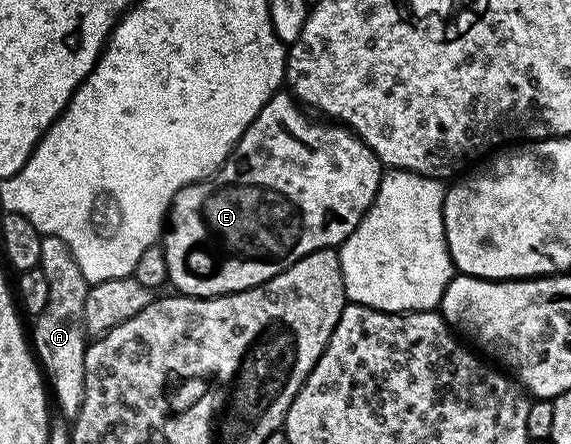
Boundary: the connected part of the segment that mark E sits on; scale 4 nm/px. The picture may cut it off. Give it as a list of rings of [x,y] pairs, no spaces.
[[[279,89],[272,98],[260,109],[260,113],[248,125],[248,129],[238,138],[238,144],[232,149],[232,153],[222,162],[222,166],[207,179],[201,179],[195,183],[189,183],[170,202],[168,212],[168,222],[165,224],[160,246],[164,253],[164,261],[168,261],[167,280],[169,286],[177,294],[191,295],[193,299],[211,299],[217,295],[231,295],[237,291],[243,291],[249,287],[260,285],[272,277],[279,275],[281,271],[286,271],[300,257],[304,257],[313,251],[319,251],[325,247],[337,248],[348,236],[360,225],[360,221],[366,215],[366,210],[372,205],[372,201],[378,192],[378,186],[384,174],[384,168],[378,159],[368,149],[364,140],[359,139],[349,127],[335,125],[330,121],[317,123],[314,119],[309,119],[307,112],[296,102],[293,95],[285,90]]]

